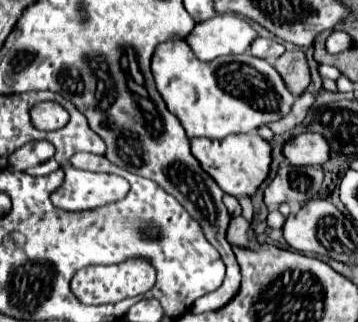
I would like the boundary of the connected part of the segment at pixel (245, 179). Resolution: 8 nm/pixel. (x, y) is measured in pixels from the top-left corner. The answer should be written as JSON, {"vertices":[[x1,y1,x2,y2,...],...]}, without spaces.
{"vertices":[[258,133,228,135,228,139,192,139,192,153,200,161,202,169,220,185,220,189,232,197,250,197,258,191,268,177,272,163,270,143]]}

